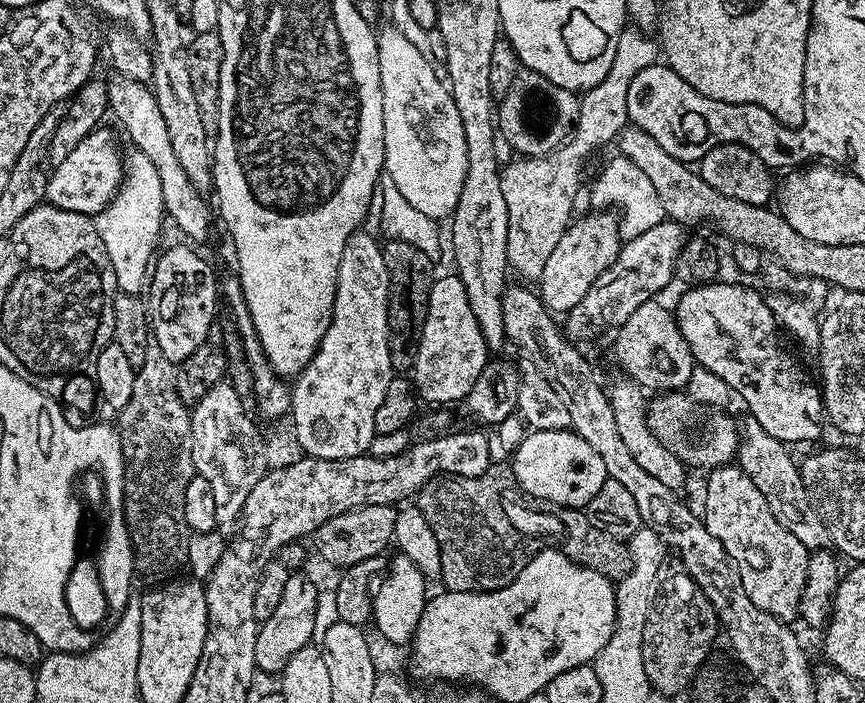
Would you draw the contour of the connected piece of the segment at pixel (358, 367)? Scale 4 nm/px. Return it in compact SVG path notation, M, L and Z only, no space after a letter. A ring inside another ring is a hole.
M357 230L347 239L342 250L342 260L338 268L334 312L330 326L323 335L322 342L314 356L308 360L307 366L299 373L291 387L290 419L294 426L297 442L301 451L307 455L327 460L341 460L346 454L352 457L365 455L376 436L374 426L374 408L380 398L364 398L360 406L360 390L385 390L384 384L389 384L394 378L394 369L389 354L388 328L388 296L389 272L386 270L383 247L371 233ZM354 376L384 376L376 378L382 384L356 384L362 378Z

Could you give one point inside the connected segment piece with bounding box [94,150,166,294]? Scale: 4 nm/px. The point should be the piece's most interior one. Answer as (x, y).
(130, 226)

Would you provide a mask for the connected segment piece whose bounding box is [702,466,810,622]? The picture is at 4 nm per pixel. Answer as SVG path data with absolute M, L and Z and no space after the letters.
M721 466L707 473L708 485L704 488L705 526L722 542L726 554L736 566L736 573L742 578L750 602L758 610L766 610L774 618L792 622L800 615L800 599L806 582L809 549L804 548L790 530L786 530L770 514L766 498L762 498L758 486L739 466Z

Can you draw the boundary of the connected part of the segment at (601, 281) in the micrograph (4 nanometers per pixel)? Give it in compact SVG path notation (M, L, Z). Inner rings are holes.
M666 218L658 226L650 226L650 230L646 230L646 234L638 234L625 239L621 243L618 258L614 258L612 265L598 277L594 286L590 286L590 290L586 290L586 298L582 298L582 302L578 302L578 306L574 306L566 313L568 339L573 342L581 342L580 340L588 340L591 336L598 335L599 332L609 331L608 333L611 333L624 324L626 318L630 318L630 314L634 314L634 310L638 310L638 306L642 306L647 300L657 299L661 295L659 292L668 283L673 283L676 274L676 259L686 239L684 232L686 232L685 225Z

